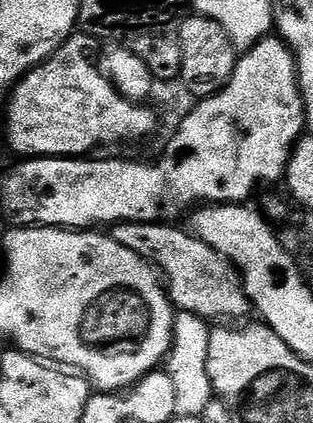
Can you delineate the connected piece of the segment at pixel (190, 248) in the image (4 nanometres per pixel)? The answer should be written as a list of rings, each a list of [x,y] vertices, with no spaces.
[[[127,222],[112,225],[111,235],[119,246],[127,246],[127,250],[139,254],[157,269],[167,285],[169,299],[180,311],[195,314],[206,322],[244,321],[251,305],[237,267],[197,239],[192,231],[173,226],[169,222]]]

